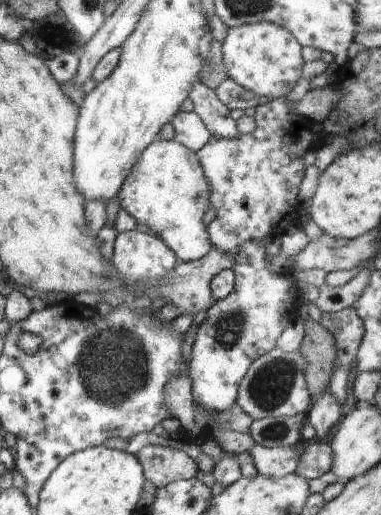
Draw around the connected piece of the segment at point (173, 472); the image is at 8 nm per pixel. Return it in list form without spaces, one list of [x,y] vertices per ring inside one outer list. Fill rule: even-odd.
[[[150,444],[141,448],[135,457],[142,465],[146,479],[157,489],[178,479],[195,478],[198,471],[195,460],[173,446]]]

